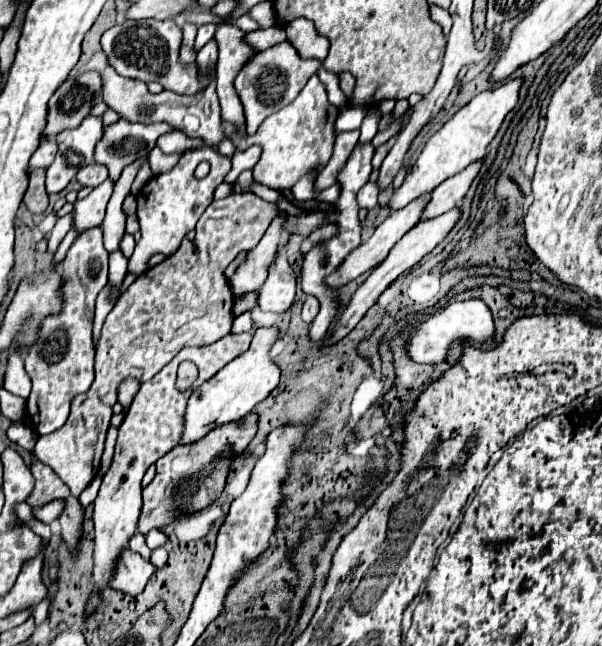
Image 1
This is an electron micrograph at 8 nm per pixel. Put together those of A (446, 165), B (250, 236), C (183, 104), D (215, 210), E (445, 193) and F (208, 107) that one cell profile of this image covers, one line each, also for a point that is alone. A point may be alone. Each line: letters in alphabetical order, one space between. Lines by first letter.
A
B D
C F
E

